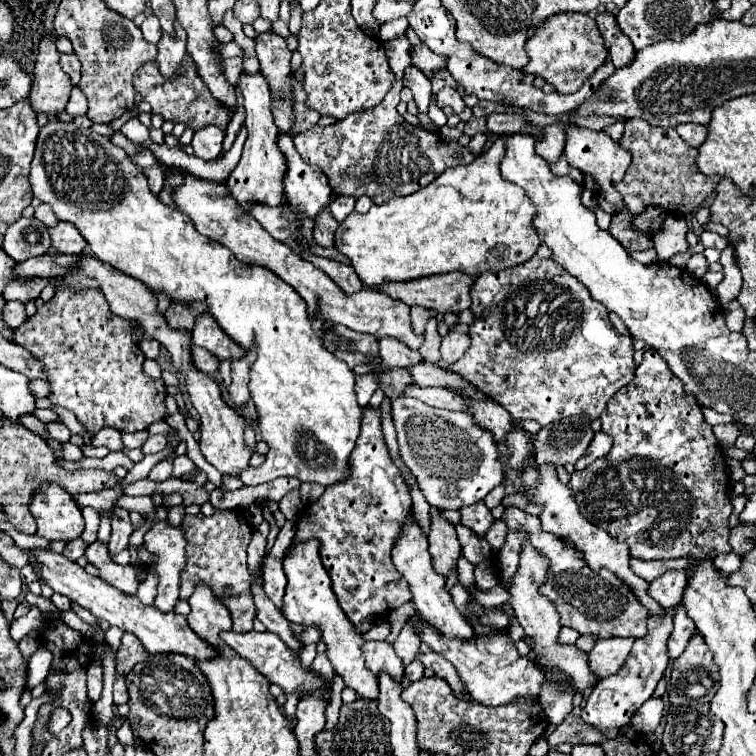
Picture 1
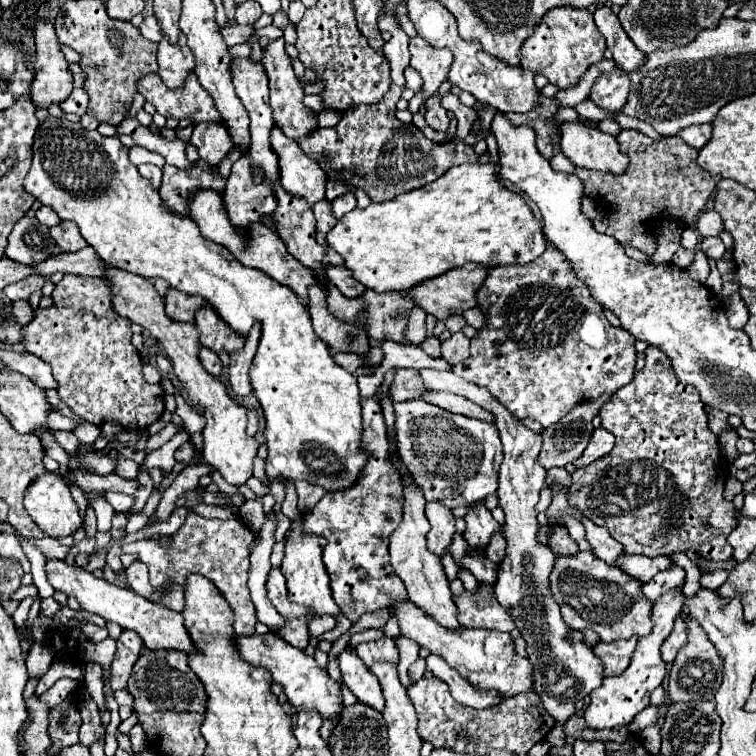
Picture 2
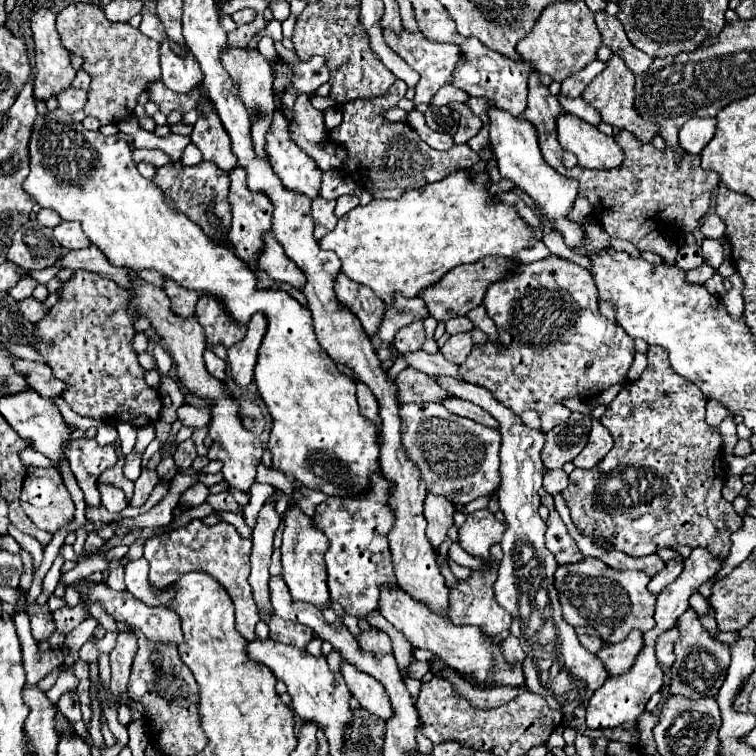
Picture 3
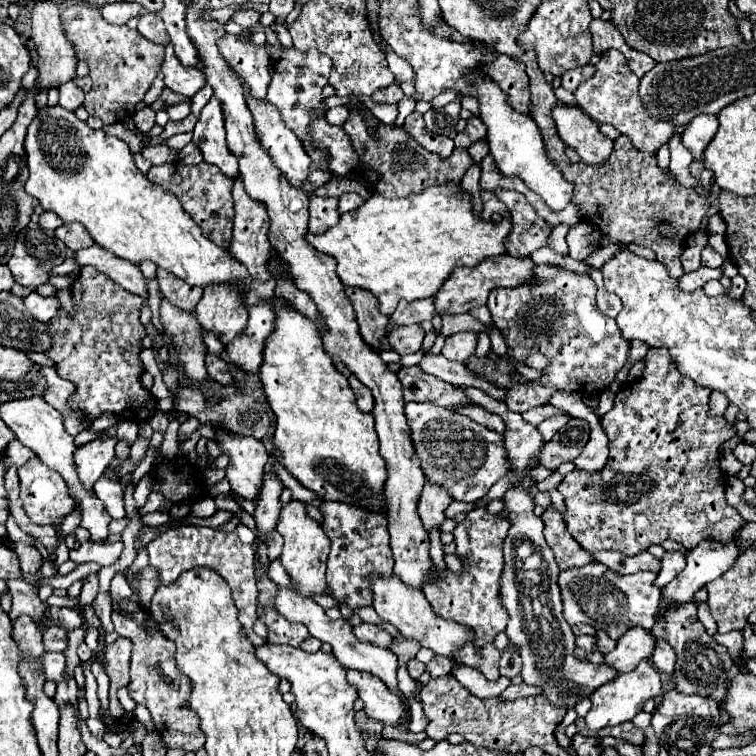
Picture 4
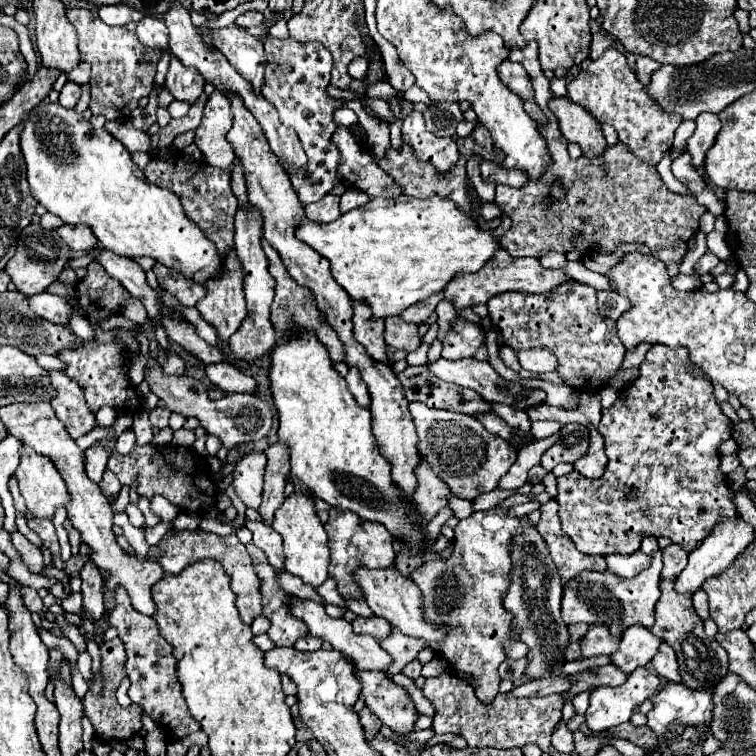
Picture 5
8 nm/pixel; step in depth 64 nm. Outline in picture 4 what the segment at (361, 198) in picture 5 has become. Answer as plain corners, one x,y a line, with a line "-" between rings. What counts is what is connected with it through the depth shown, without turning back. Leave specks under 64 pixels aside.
342,194
342,196
340,196
340,204
338,204
338,212
340,212
340,214
346,214
346,212
358,208
362,202
364,202
364,200
362,200
358,194

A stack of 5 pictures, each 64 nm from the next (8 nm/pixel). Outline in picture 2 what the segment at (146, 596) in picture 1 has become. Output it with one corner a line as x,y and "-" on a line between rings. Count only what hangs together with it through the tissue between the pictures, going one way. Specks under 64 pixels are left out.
188,514
186,522
180,526
180,530
172,536
174,542
170,548
160,548
158,544
152,544
148,540
124,544
123,553
138,554
140,562
146,562
150,568
150,584
154,588
160,588
166,578
172,578
182,588
186,586
186,580
190,574
200,574
216,584
220,594
226,598
226,602
232,606
234,612
234,632
238,636
250,636
254,634
256,624
256,610
252,608
252,600
248,596
248,544
252,542
252,532
248,526
238,520
208,520
198,514

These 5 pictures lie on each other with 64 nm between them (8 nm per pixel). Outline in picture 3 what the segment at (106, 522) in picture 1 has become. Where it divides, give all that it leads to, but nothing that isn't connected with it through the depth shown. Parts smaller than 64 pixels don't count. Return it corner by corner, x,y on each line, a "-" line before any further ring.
68,440
68,458
70,458
70,468
84,492
86,504
96,504
102,506
100,502
100,492
96,488
98,476
112,468
117,462
116,450
112,444
100,448
96,440

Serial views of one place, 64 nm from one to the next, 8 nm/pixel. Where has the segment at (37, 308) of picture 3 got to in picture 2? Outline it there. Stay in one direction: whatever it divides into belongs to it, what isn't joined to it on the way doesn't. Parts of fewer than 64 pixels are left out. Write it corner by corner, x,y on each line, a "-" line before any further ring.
16,300
12,304
12,316
14,316
18,326
24,326
24,324
28,324
32,320
34,312
32,312
32,308
30,308
30,304
26,300

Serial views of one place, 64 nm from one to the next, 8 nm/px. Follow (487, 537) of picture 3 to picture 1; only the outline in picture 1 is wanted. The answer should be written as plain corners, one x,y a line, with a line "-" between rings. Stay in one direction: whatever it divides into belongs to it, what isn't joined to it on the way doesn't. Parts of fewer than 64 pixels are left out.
476,502
476,504
472,504
472,506
464,506
464,508
460,510
460,514
462,514
460,522
462,522
464,526
468,526
470,530
474,530
478,536
484,536
486,530
488,530
488,528
492,526
492,522
494,522
494,516
492,516
492,512
488,510
488,506
486,506
484,502

